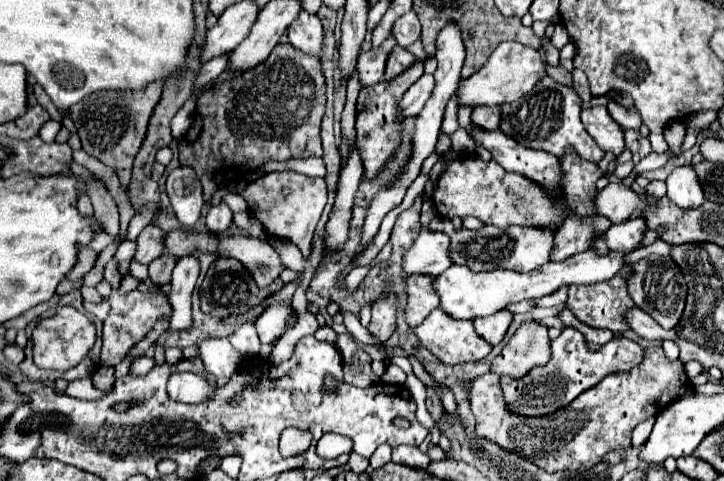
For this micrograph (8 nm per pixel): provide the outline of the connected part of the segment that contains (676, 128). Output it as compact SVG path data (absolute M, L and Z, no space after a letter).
M675 120L671 122L667 128L665 128L665 140L669 144L669 148L681 156L683 154L683 140L685 140L685 124L681 120Z

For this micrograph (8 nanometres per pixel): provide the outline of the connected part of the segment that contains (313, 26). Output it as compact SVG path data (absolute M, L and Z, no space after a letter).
M303 10L303 14L299 14L299 18L295 22L291 22L291 26L287 30L287 36L289 36L289 42L297 50L301 50L309 56L315 56L319 62L323 62L325 30L323 30L323 24L321 24L319 16Z

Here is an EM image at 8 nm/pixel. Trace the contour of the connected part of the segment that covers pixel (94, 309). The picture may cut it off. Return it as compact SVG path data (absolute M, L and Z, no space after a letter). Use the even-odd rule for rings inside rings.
M103 300L103 302L97 302L97 304L85 304L85 310L87 310L89 314L93 314L95 318L105 320L107 314L109 314L109 302Z

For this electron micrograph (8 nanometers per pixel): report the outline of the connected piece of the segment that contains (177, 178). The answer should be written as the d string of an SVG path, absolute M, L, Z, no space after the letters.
M187 166L171 170L167 176L167 194L183 228L193 228L203 206L203 190L195 171Z

